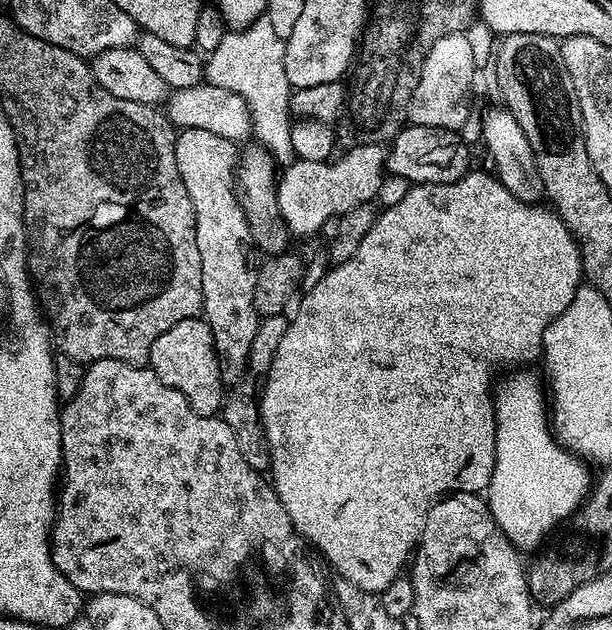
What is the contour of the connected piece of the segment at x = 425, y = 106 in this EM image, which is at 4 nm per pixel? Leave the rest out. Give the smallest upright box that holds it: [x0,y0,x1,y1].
[407,32,475,131]

